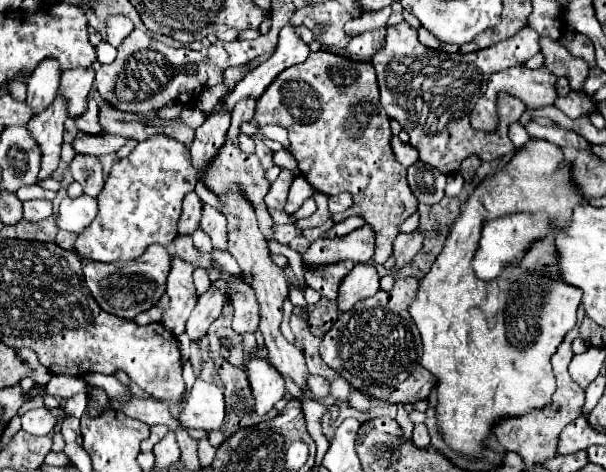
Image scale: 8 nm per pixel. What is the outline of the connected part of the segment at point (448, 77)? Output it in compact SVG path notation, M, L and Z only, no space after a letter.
M407 22L387 28L387 44L371 58L371 64L377 70L381 106L387 116L397 120L403 130L409 134L409 144L419 150L419 160L431 164L445 174L457 172L461 162L475 154L483 162L513 154L515 146L507 136L507 130L519 116L525 112L523 100L511 94L499 94L499 128L493 134L473 130L469 124L469 114L475 102L485 94L487 78L499 70L511 66L523 66L529 58L539 52L539 36L529 26L517 32L513 38L503 40L491 48L471 52L471 54L447 54L423 46L417 40L417 30Z

